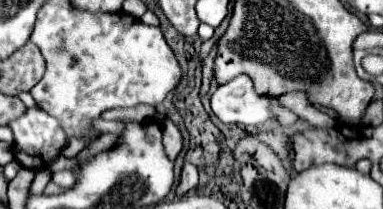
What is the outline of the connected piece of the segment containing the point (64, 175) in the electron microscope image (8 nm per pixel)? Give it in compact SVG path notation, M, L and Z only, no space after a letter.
M73 169L57 171L57 173L53 173L53 183L57 183L63 189L71 189L77 183L77 171L73 171Z

